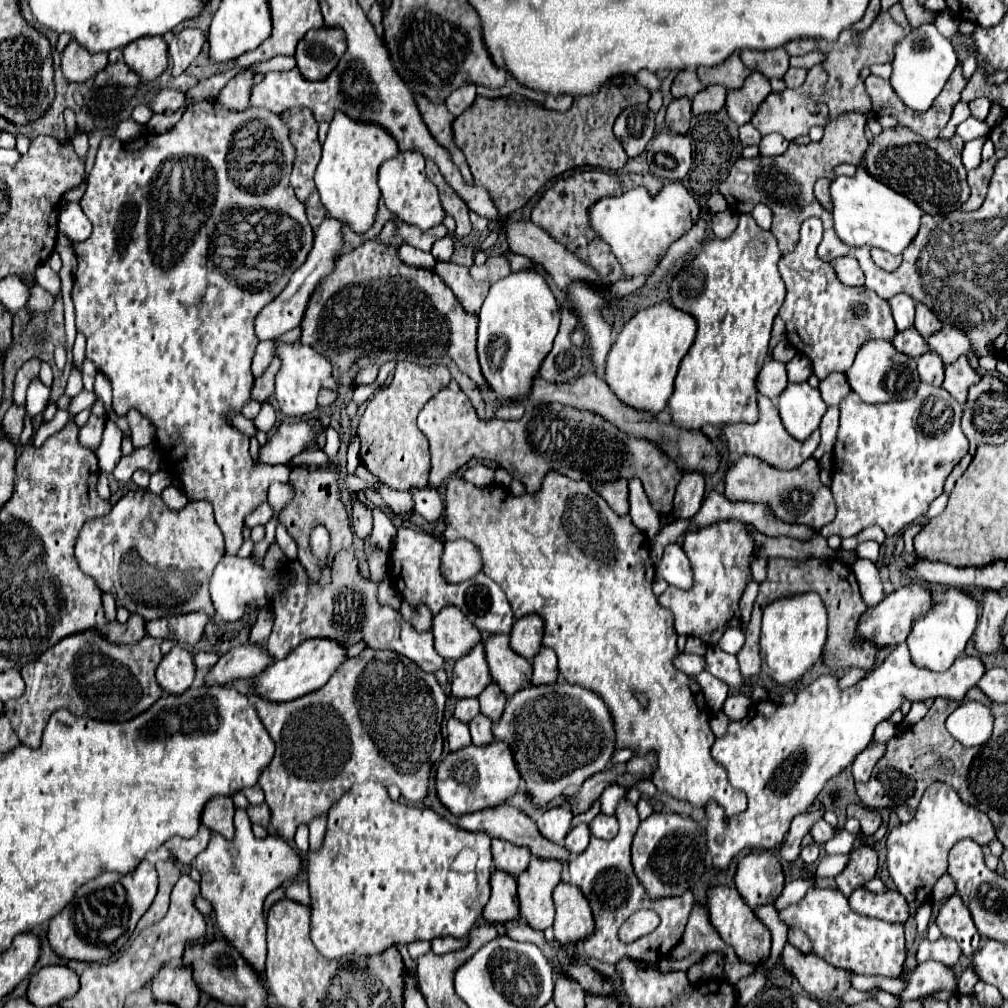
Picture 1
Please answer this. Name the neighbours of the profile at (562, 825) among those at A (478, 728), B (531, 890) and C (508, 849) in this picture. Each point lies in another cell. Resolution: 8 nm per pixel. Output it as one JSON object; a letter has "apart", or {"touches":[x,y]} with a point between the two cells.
{"A":"apart","B":"apart","C":"apart"}

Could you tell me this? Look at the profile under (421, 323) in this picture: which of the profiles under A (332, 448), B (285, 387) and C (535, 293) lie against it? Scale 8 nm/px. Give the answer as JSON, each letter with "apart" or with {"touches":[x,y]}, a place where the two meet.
{"A":"apart","B":{"touches":[319,353]},"C":{"touches":[478,357]}}

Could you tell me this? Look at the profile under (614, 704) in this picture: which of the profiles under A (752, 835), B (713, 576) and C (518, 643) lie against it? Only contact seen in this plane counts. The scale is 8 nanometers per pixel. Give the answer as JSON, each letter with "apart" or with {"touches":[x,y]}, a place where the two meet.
{"A":{"touches":[728,779]},"B":{"touches":[670,614]},"C":{"touches":[543,623]}}

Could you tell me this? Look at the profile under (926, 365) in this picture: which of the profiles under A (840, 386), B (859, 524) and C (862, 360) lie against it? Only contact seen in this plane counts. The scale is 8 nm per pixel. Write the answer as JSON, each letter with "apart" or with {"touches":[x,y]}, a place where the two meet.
{"A":"apart","B":{"touches":[931,384]},"C":{"touches":[918,371]}}

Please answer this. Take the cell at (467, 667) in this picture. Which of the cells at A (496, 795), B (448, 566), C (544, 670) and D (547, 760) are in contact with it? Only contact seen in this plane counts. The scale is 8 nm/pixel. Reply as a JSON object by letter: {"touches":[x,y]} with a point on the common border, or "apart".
{"A":"apart","B":"apart","C":"apart","D":"apart"}

